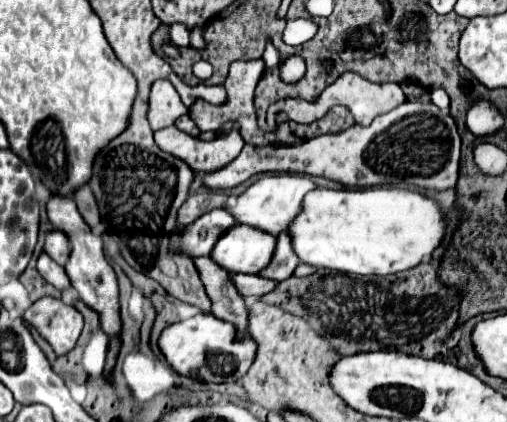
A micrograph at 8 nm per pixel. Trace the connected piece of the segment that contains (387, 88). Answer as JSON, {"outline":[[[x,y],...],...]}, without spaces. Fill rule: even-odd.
{"outline":[[[350,71],[326,87],[326,97],[332,95],[348,95],[348,109],[360,125],[370,125],[376,115],[388,113],[406,101],[398,83],[372,83]]]}

